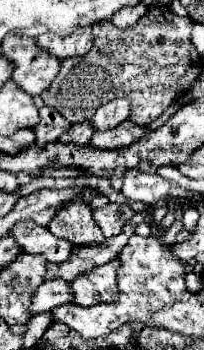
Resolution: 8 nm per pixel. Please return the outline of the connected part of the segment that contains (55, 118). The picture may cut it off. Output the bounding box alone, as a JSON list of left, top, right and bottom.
[33,106,71,148]

